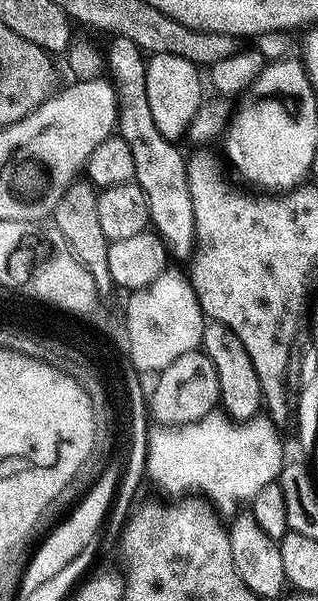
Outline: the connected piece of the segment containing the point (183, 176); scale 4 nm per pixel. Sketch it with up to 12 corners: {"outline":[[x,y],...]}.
{"outline":[[112,36],[117,131],[133,153],[154,230],[175,258],[194,248],[187,161],[149,108],[146,58]]}

